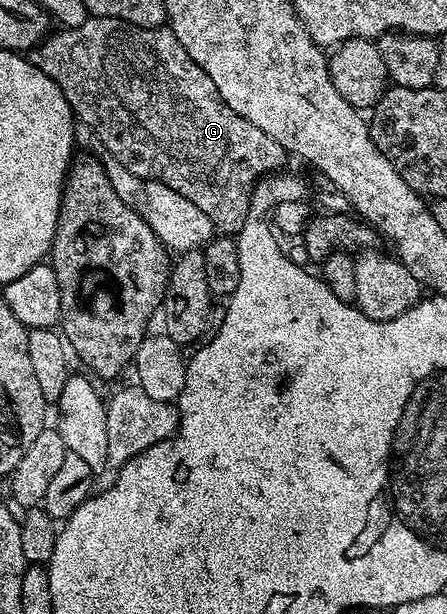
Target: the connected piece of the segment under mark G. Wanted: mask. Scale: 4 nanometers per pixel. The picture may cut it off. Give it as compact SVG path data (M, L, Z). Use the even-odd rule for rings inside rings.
M89 16L81 25L59 31L45 36L31 50L31 63L58 83L73 114L92 128L103 152L114 155L136 177L161 181L178 191L178 195L186 195L194 207L210 215L221 234L239 234L258 178L285 166L282 164L288 160L281 144L226 107L210 75L186 55L186 47L178 43L171 29L143 29L125 25L118 19Z

